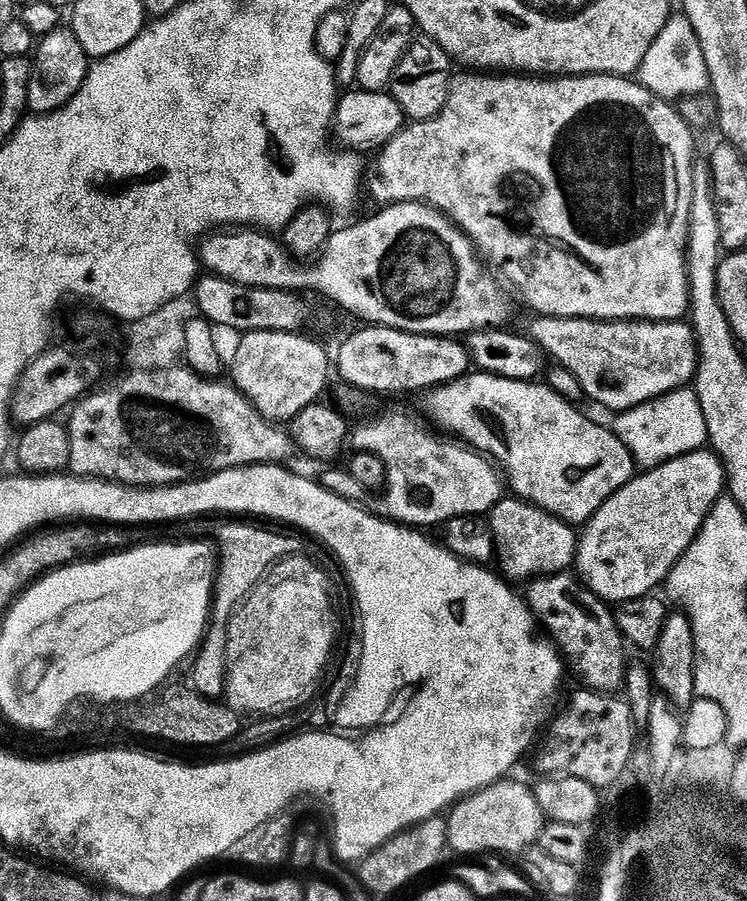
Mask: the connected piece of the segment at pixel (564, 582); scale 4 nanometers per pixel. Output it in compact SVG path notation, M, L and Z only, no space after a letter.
M571 571L535 577L527 585L526 604L539 627L560 649L565 661L585 680L589 689L612 694L625 683L626 641L618 630L613 609L600 600Z

